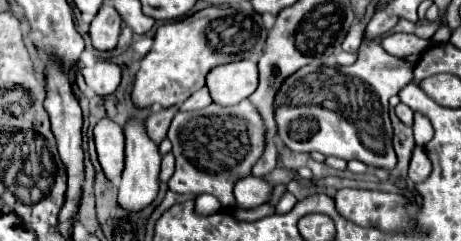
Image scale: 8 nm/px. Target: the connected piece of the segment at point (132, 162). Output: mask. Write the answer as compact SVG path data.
M129 120L125 126L125 170L119 186L119 206L127 212L141 212L159 194L159 164L161 154L157 144L147 138L145 124L141 120Z

